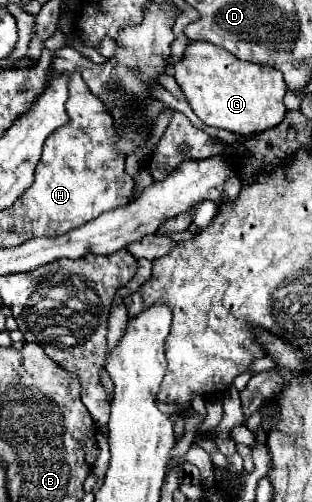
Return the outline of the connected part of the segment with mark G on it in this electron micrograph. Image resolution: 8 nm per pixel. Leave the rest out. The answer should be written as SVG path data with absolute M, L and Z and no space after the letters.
M190 42L182 60L172 68L186 102L206 126L224 128L236 134L252 134L274 128L284 120L286 108L282 98L286 94L286 84L282 72L270 66L242 62L210 42Z

